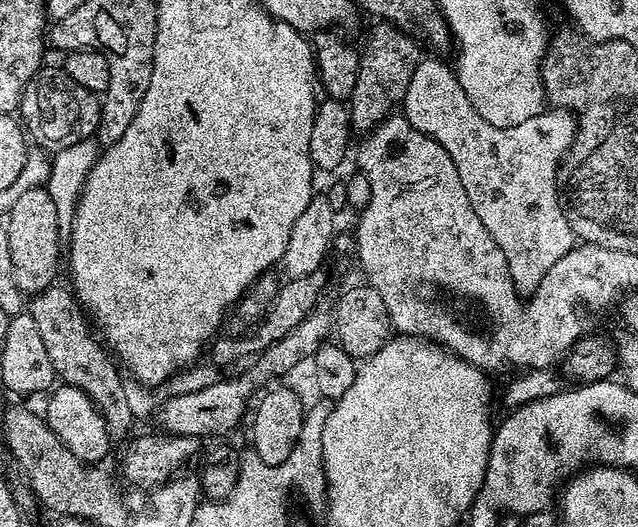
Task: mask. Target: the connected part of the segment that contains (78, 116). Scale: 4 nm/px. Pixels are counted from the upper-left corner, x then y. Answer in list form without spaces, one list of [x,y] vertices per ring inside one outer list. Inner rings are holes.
[[[44,65],[28,81],[21,93],[17,108],[27,138],[36,148],[48,153],[67,149],[74,142],[94,136],[99,130],[101,99],[96,92],[77,85],[73,77],[63,72],[62,66]]]

